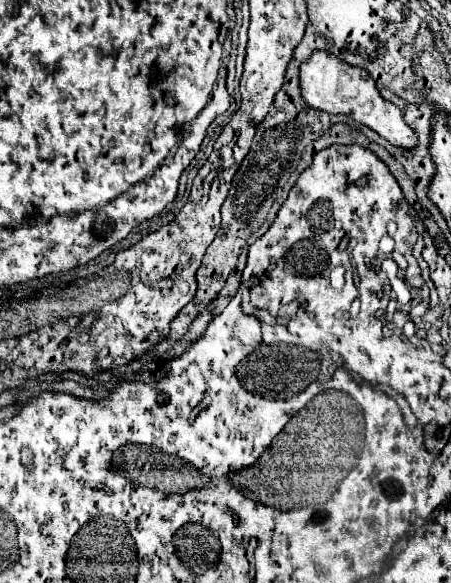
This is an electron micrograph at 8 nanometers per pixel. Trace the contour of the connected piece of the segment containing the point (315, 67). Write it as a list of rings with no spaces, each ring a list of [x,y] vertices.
[[[313,52],[313,56],[301,64],[301,96],[315,110],[327,114],[347,114],[355,118],[359,124],[369,126],[393,146],[405,150],[417,146],[417,134],[411,126],[405,124],[401,108],[379,94],[375,80],[369,76],[369,72],[365,68],[349,66],[329,52]]]

